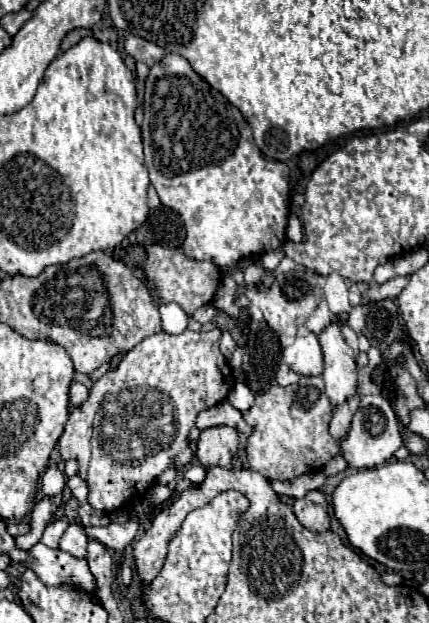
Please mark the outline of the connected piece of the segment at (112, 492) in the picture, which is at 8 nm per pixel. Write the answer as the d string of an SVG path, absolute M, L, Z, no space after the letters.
M219 328L211 332L185 330L177 336L167 332L153 334L129 350L115 370L109 370L93 384L85 404L71 410L65 430L59 438L59 454L63 460L77 460L79 476L89 486L87 500L95 510L105 514L127 510L133 500L139 500L147 494L155 478L169 466L181 472L193 460L189 430L195 426L197 414L225 400L235 384L235 376L227 364L227 358L219 350L219 338Z

